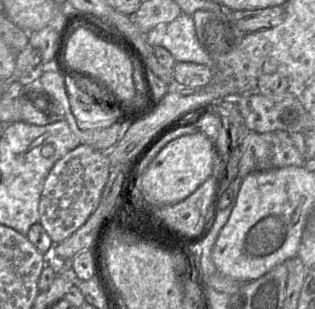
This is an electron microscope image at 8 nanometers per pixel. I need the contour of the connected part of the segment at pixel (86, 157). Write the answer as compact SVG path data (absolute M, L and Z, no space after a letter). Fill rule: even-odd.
M85 144L59 159L44 182L39 201L39 223L54 244L69 237L97 207L110 172L108 154Z

